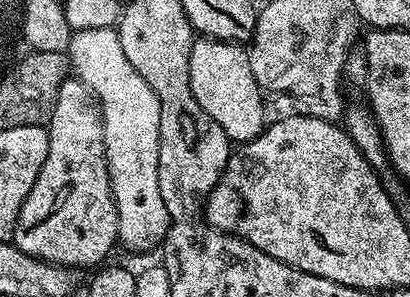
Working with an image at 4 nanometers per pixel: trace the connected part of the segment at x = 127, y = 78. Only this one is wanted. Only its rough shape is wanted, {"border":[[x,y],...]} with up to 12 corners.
{"border":[[115,29],[78,30],[75,77],[104,117],[119,245],[152,250],[170,219],[160,105]]}

